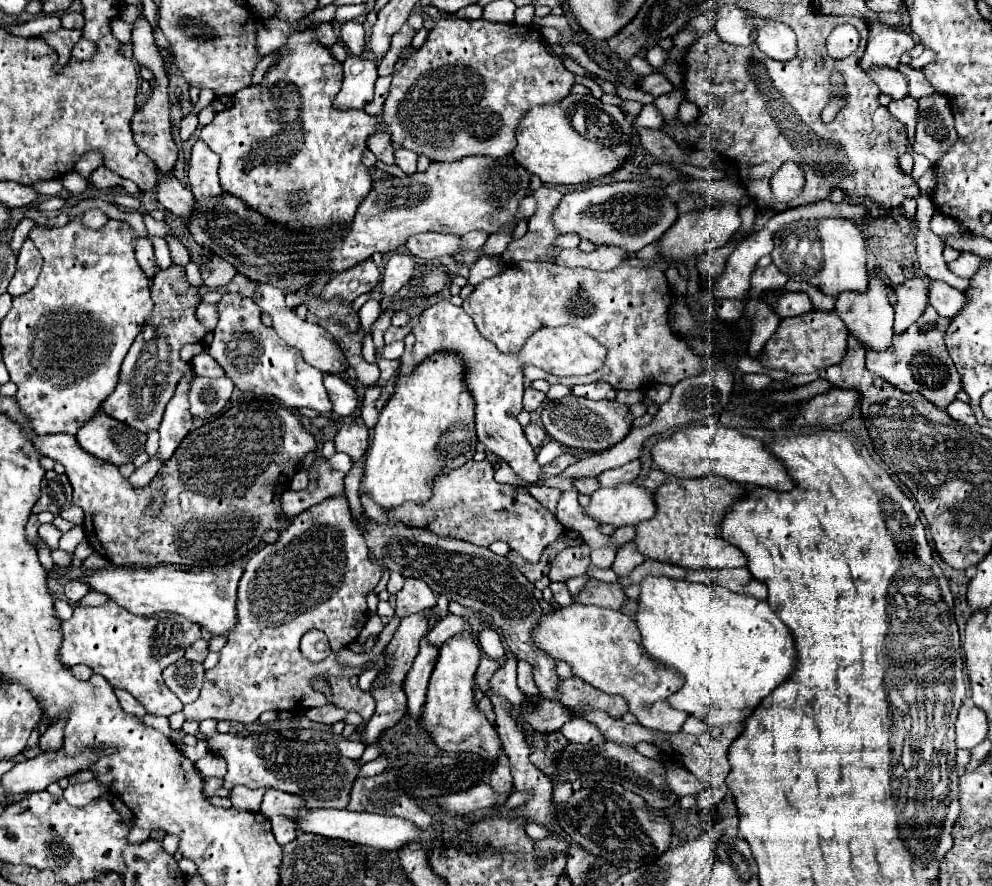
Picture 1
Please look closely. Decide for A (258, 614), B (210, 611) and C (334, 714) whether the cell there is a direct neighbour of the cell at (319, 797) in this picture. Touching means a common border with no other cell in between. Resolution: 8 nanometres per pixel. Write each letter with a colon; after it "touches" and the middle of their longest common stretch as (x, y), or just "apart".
A: touches (209, 718)
B: apart
C: touches (315, 720)

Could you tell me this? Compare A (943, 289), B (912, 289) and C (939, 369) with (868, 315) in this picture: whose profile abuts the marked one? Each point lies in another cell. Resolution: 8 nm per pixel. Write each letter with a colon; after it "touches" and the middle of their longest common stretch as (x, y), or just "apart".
A: apart
B: touches (893, 320)
C: touches (882, 351)

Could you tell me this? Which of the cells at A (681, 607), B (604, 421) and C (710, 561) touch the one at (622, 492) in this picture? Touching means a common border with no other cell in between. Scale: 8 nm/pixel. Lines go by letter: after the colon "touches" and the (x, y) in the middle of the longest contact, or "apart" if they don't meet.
A: apart
B: apart
C: touches (654, 513)

